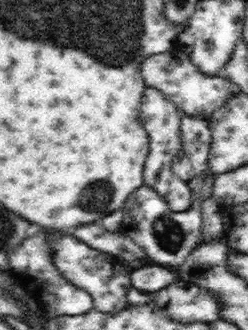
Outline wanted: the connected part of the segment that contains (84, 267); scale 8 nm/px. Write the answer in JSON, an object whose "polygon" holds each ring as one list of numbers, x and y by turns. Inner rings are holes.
{"polygon":[[74,235,60,236,60,238,52,236,52,247,54,247,54,264,59,268,59,272,72,282,72,285,90,294,92,301,95,302,94,309,100,313,116,314,120,308,126,308,124,304,126,304,126,292,130,290,130,278,126,266,122,266,118,258,90,248]]}

